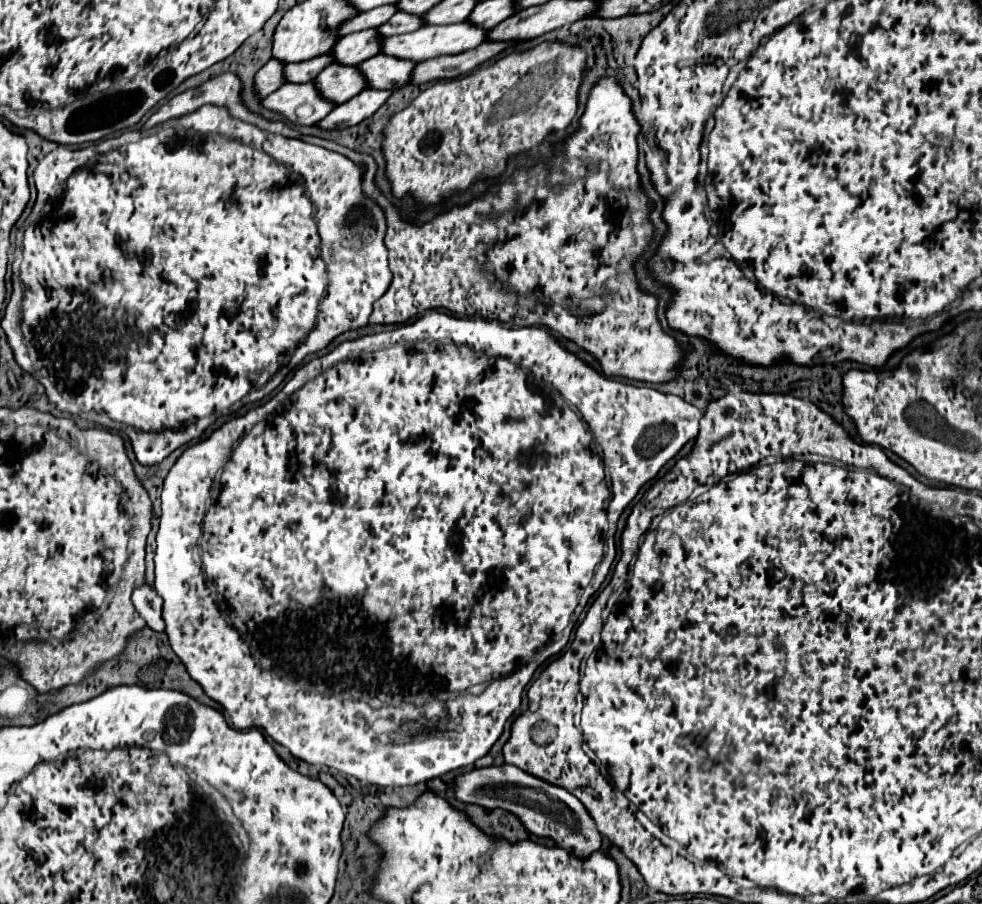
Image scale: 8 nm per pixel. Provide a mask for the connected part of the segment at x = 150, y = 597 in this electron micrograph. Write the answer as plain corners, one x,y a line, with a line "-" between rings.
147,582
133,590
133,604
135,604
137,612
145,618
147,626
153,628
153,630
163,630
165,628
163,618
161,618
161,602
163,600
157,596
155,588
149,586

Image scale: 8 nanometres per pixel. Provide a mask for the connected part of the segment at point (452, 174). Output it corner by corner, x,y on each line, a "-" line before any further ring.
543,42
525,52
511,52
467,76
435,82
405,110
393,114
389,126
385,128
383,152
393,194
399,198
411,194
419,204
437,204
455,192
463,192
475,178
488,178
491,181
501,178
509,154
529,150
537,146
551,130
569,126
577,112
577,88
583,68
585,52
581,48
559,42

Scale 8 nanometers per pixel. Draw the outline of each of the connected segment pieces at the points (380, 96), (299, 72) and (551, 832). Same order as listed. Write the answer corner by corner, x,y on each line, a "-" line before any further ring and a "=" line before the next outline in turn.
365,88
353,100
339,104
329,116
325,116
325,120
321,120
321,128
347,128
347,126
359,124
365,118
373,116
389,96
391,96
391,90
=
331,54
317,56
313,60
305,60
305,62
287,64
285,66
287,82
309,82
309,80
315,80
319,76
319,72
323,68
327,68
329,64
333,64
333,56
=
503,764
461,774
455,780
455,796
467,804
481,804
487,809
503,808
513,812
527,826
529,832
537,836
549,836
557,842
557,846
573,848
577,856
589,856
589,852
601,848
601,834
593,818
571,792
539,780
537,776
527,774
517,766

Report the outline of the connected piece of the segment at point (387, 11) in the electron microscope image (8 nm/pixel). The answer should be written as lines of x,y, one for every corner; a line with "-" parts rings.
385,4
385,6
373,8
369,12
361,12
361,16
357,16
357,20
349,20
349,24
345,24
345,32
341,32
341,36
349,34
349,32
359,32
365,28
379,28
395,12
397,12
397,4

